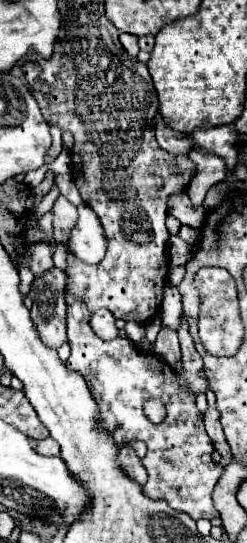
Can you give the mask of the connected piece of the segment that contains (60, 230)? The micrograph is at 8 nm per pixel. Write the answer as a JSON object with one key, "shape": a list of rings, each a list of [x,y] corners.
{"shape":[[[60,195],[54,201],[54,207],[52,207],[50,213],[54,217],[54,241],[66,243],[68,241],[68,233],[74,227],[76,217],[78,217],[76,207],[68,199],[64,199],[64,195]]]}

